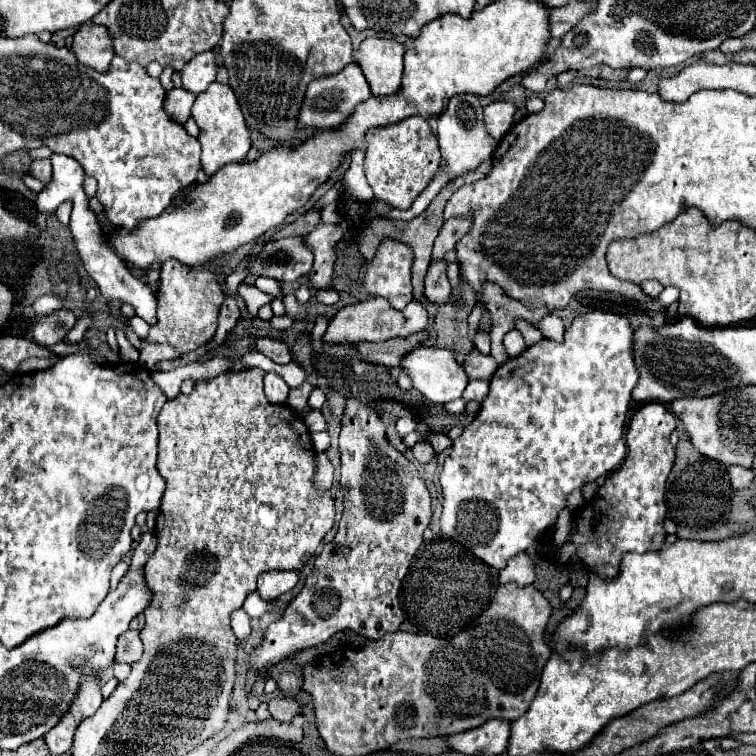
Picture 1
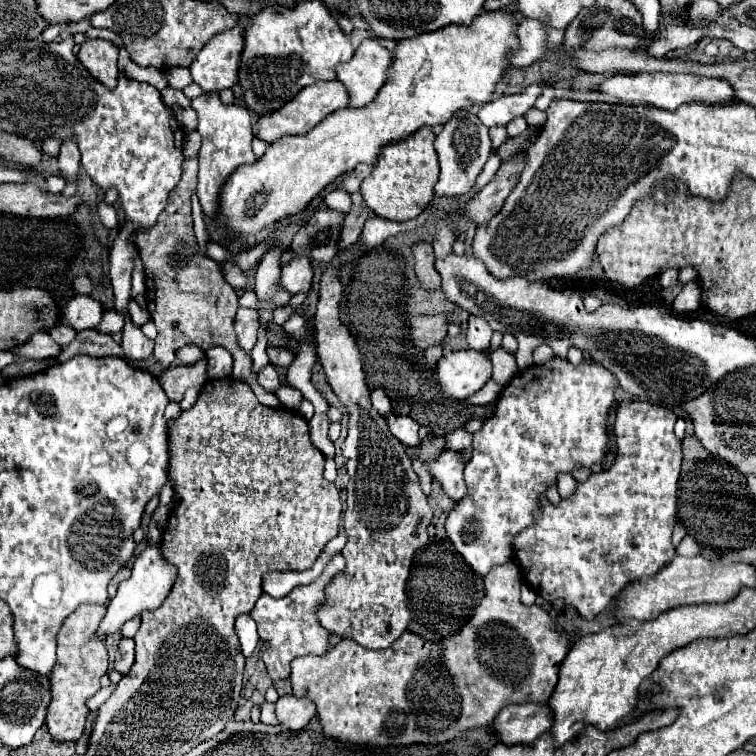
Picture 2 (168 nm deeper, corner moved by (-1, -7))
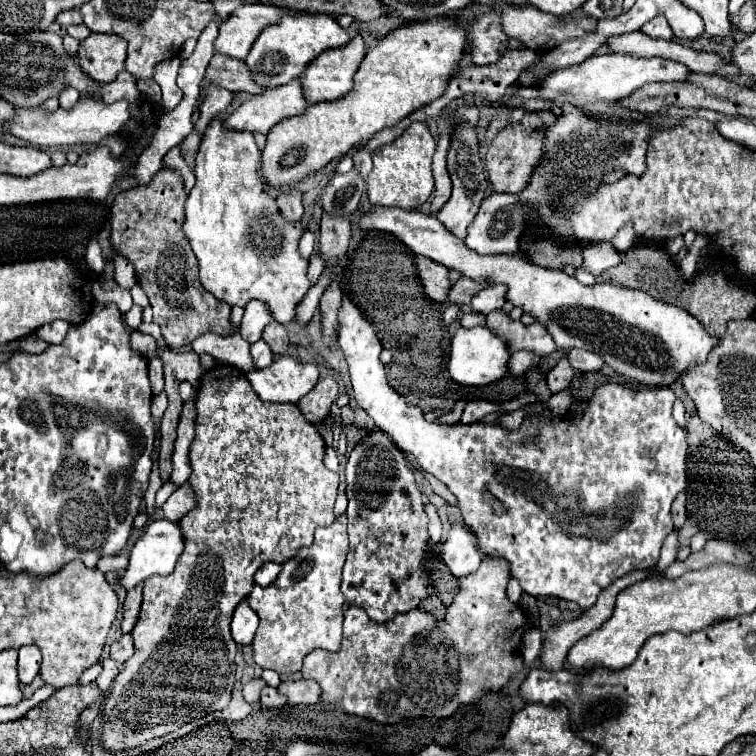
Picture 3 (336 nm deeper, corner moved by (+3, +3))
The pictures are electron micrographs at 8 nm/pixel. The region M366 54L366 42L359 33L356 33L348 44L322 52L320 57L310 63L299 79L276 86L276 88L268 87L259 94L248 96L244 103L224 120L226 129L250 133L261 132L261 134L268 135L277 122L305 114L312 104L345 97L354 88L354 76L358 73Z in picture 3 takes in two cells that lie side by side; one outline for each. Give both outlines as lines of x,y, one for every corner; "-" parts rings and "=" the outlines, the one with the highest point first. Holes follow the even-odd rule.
359,33
351,37
348,44
322,52
299,77
302,86
305,87
305,98
309,99
309,104
339,100
349,94
354,88
354,76
358,73
366,54
366,42
=
294,79
288,84
276,86
276,88
268,87
259,94
248,96
233,114
229,114
228,118
224,120
224,124
229,130
261,132
261,134
268,135
277,122
305,114
310,106
309,99
305,98
305,87
302,86
301,80

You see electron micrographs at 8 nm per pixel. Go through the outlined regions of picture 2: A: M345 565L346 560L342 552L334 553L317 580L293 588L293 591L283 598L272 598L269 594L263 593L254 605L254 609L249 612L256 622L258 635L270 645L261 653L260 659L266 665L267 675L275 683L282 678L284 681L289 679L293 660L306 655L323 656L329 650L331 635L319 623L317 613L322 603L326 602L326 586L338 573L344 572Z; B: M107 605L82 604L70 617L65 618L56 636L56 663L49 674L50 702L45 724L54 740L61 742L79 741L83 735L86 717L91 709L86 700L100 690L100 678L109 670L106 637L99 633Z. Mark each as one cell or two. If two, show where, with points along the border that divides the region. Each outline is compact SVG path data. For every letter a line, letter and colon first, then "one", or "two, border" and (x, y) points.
A: one
B: one

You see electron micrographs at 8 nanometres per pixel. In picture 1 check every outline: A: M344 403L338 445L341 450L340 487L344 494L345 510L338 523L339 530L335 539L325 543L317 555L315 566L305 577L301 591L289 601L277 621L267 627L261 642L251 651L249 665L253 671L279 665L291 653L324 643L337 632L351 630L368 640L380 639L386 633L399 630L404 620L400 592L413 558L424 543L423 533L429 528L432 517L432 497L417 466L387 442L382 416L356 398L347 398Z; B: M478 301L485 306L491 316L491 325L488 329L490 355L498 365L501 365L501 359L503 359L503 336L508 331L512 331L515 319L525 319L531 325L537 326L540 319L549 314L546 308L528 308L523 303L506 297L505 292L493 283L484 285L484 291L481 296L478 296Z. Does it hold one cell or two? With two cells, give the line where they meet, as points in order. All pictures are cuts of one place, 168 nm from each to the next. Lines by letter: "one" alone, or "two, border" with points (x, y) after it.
A: one
B: one

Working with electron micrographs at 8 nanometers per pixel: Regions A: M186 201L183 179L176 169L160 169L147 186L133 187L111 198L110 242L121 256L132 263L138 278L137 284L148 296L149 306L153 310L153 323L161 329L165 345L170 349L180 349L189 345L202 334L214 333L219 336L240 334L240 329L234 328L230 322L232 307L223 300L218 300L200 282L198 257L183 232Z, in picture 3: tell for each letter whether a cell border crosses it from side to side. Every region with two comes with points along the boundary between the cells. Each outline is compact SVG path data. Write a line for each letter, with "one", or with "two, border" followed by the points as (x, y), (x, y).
A: one

